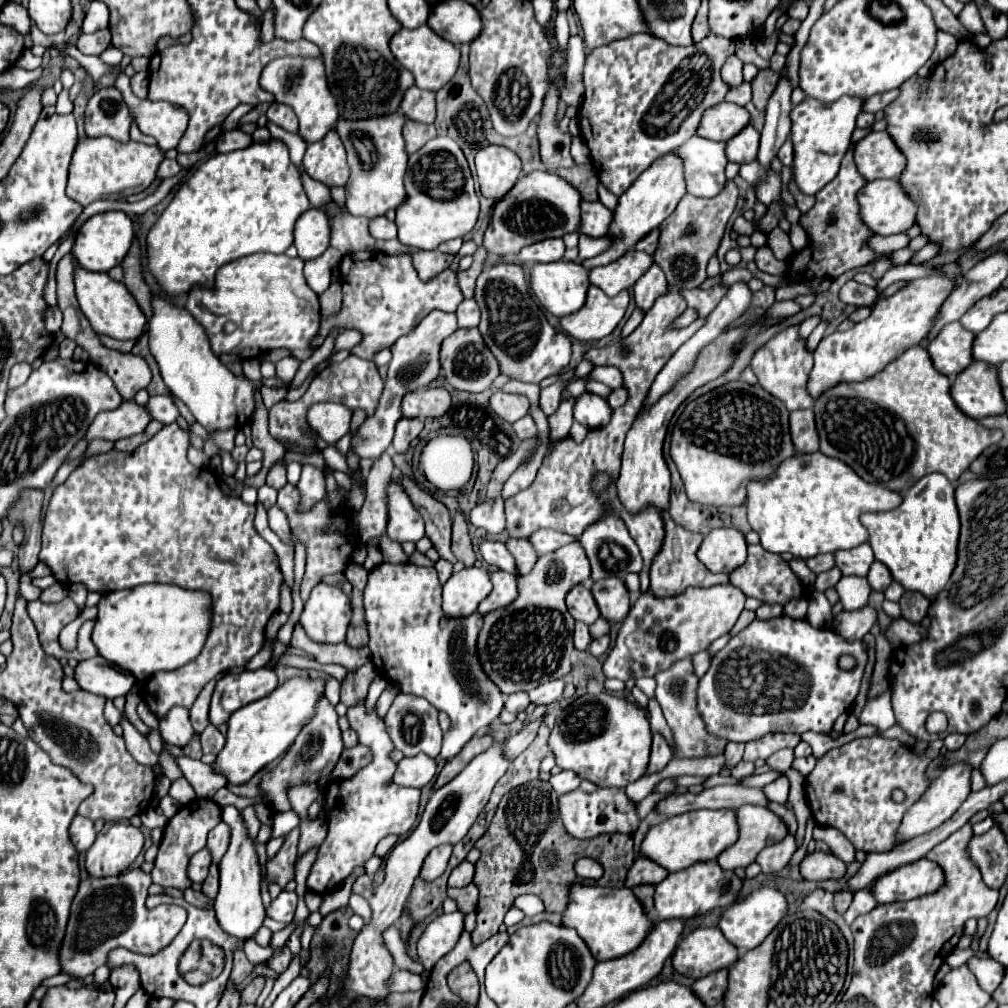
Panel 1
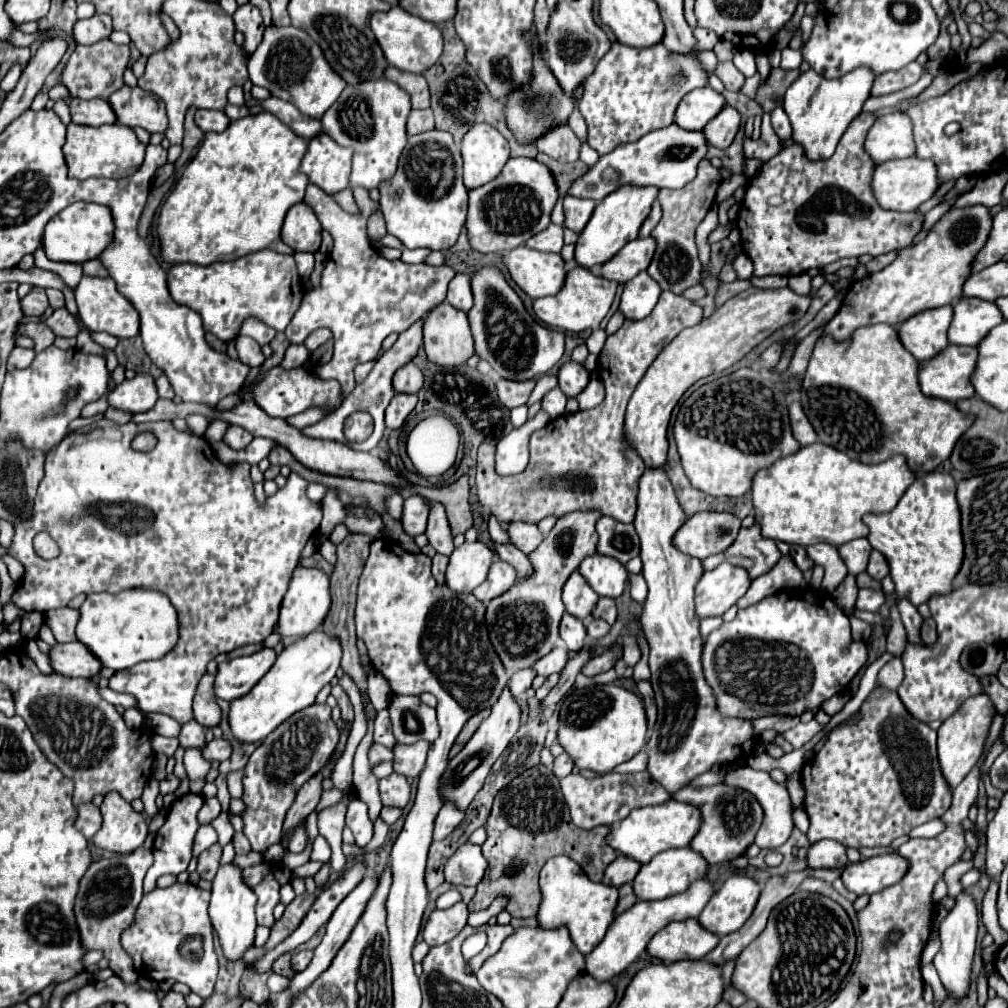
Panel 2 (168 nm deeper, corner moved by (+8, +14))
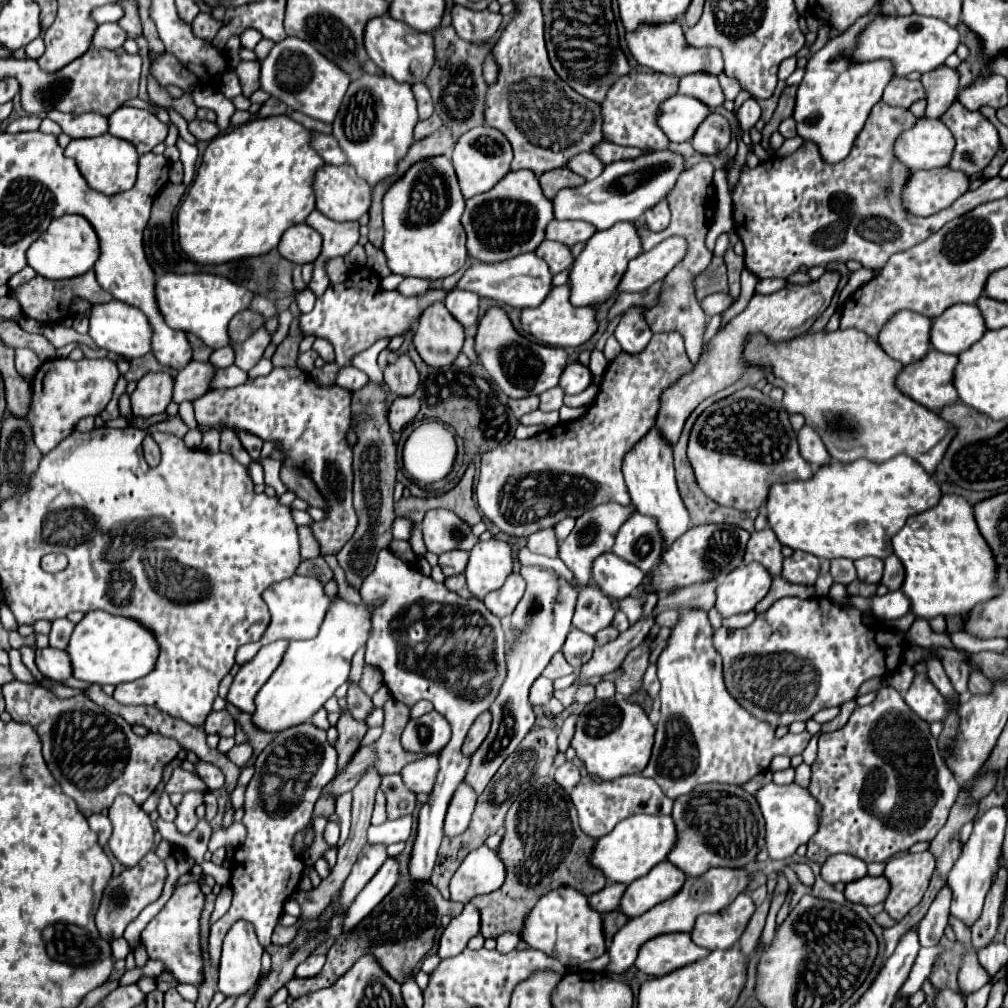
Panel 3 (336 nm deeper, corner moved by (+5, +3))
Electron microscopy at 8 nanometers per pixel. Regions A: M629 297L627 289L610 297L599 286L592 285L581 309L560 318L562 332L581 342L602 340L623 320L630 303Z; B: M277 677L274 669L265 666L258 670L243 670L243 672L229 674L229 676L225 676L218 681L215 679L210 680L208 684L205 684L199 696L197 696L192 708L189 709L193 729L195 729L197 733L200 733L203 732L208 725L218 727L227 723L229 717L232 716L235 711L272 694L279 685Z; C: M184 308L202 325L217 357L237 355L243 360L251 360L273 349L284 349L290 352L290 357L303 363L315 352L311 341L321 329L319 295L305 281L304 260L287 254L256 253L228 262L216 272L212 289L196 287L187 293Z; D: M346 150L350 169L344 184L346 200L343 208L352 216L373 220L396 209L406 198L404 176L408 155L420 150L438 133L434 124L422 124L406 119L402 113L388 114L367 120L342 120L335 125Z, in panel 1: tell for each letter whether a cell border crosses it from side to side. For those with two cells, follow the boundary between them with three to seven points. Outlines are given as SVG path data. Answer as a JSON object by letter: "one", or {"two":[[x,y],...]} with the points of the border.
{"A":"one","B":{"two":[[216,681],[209,700],[207,713],[209,724]]},"C":"one","D":{"two":[[405,118],[401,135],[407,155]]}}

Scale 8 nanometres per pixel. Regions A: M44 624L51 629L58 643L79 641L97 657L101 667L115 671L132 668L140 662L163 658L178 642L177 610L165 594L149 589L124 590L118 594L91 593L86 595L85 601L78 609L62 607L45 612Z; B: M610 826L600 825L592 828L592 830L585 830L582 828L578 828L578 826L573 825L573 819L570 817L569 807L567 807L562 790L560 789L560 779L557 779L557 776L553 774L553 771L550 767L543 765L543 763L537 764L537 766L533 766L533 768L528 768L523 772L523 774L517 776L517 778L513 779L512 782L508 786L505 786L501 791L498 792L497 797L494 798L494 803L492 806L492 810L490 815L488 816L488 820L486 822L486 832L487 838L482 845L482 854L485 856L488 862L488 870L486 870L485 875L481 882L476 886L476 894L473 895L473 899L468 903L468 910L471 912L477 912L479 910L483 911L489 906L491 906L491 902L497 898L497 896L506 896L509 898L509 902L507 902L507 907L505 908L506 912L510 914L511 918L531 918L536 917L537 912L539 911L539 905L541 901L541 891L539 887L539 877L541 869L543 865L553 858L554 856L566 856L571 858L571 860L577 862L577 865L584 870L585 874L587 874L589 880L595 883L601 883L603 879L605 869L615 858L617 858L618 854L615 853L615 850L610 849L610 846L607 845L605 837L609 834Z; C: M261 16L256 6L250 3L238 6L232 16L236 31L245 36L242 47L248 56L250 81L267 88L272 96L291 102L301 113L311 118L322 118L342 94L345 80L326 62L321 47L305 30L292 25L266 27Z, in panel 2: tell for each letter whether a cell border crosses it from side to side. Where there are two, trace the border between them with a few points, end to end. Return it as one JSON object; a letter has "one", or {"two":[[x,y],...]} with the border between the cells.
{"A":{"two":[[78,609],[78,620],[74,632],[76,640]]},"B":"one","C":{"two":[[266,27],[263,30],[260,42],[249,57]]}}

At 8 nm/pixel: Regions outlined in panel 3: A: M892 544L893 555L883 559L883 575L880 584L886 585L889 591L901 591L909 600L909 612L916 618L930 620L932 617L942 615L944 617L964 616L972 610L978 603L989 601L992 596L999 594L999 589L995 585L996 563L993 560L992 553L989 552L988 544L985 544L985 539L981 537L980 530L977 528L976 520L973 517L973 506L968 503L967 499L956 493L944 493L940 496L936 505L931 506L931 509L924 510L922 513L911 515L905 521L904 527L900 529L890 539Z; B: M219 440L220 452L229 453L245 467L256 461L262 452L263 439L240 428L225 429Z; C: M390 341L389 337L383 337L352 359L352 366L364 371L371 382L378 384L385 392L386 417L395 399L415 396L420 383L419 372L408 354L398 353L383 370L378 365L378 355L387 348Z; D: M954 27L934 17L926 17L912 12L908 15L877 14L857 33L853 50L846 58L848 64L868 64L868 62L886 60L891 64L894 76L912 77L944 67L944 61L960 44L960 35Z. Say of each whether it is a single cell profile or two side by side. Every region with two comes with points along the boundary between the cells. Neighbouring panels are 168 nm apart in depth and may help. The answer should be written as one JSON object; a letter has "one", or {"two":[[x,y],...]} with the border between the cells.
{"A":{"two":[[893,553],[904,569],[903,581],[899,590]]},"B":{"two":[[229,429],[235,433],[245,451],[253,459]]},"C":{"two":[[383,370],[383,381],[396,397]]},"D":"one"}

